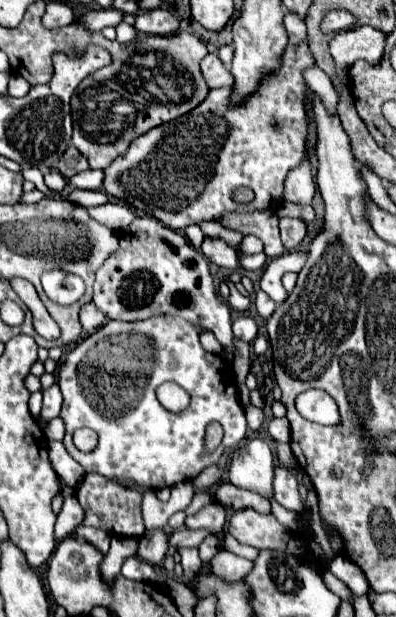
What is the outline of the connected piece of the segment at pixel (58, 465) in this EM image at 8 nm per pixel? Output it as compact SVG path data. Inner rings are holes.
M49 442L49 460L55 472L71 490L75 490L85 478L85 470L65 452L63 442Z

